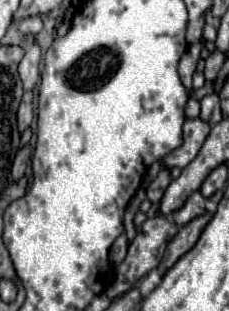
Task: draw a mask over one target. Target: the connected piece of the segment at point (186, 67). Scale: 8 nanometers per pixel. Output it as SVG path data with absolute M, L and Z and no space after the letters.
M203 39L198 43L190 45L188 52L186 50L179 61L180 79L183 81L183 85L185 85L187 89L191 89L191 75L193 75L193 71L196 71L202 47Z

